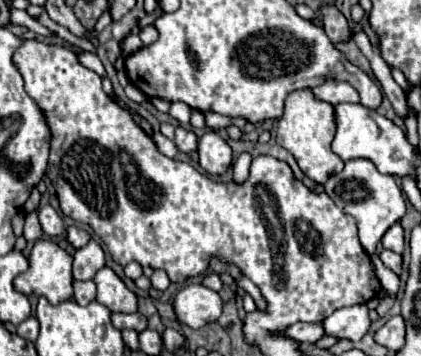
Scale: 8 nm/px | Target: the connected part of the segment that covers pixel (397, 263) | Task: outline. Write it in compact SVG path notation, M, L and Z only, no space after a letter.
M382 251L378 257L382 259L382 263L384 263L388 269L392 269L396 275L400 275L400 271L402 271L402 255L392 253L392 251Z

